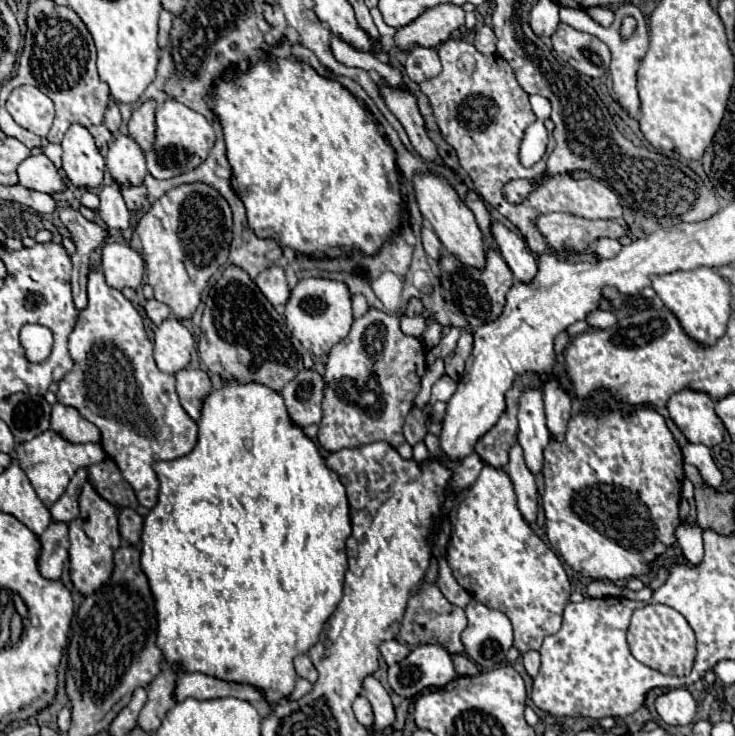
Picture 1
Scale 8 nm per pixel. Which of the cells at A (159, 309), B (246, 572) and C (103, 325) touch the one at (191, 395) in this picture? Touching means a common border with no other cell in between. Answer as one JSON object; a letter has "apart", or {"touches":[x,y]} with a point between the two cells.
{"A":"apart","B":{"touches":[202,405]},"C":{"touches":[180,403]}}

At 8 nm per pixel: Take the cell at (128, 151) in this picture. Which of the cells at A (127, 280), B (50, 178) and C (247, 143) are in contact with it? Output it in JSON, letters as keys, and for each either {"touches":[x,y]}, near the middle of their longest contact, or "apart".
{"A":"apart","B":"apart","C":"apart"}

